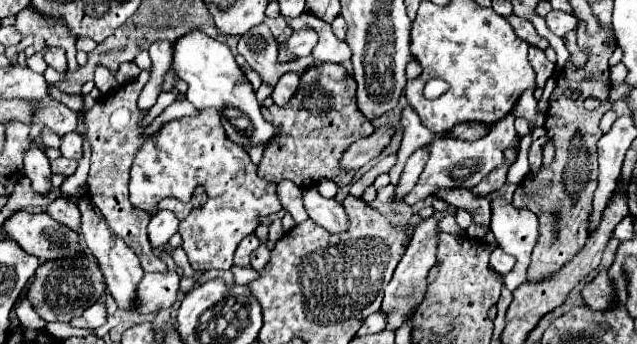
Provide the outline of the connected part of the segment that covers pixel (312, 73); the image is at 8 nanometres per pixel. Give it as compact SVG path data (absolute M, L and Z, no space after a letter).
M319 63L301 73L297 93L285 105L261 107L263 117L269 123L281 127L281 135L265 149L259 163L261 177L279 183L281 179L293 181L297 187L307 189L321 179L331 179L337 187L353 183L355 171L341 169L339 161L345 149L361 137L369 137L375 129L357 111L355 103L355 79L337 63Z

